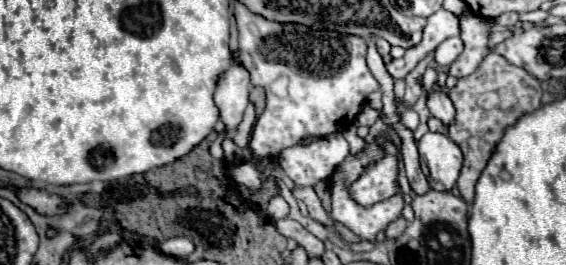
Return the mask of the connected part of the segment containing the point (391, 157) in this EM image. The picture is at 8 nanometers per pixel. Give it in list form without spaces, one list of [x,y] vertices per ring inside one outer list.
[[[386,132],[374,138],[372,144],[378,144],[384,150],[382,158],[364,166],[360,178],[348,186],[348,194],[364,208],[400,194],[398,146]]]

